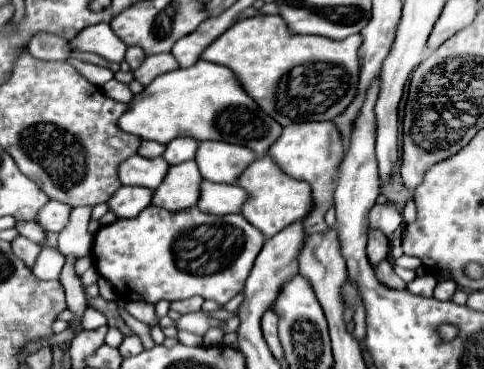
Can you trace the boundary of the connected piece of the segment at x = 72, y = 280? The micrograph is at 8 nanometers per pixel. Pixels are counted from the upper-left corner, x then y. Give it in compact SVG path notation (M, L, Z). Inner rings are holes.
M67 255L59 281L65 287L67 309L73 313L73 319L69 321L69 329L75 335L79 335L83 331L81 321L83 321L83 313L87 309L87 297L85 297L85 285L81 283L81 277L75 273L75 261L77 261L75 255Z

